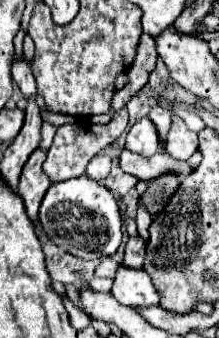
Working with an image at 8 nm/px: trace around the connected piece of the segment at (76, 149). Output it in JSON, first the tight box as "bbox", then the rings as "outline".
{"bbox":[44,109,128,183],"outline":[[[120,109],[112,117],[112,121],[106,123],[106,125],[92,125],[92,123],[86,123],[86,121],[78,121],[78,123],[72,123],[72,125],[58,127],[58,131],[54,135],[54,143],[48,149],[48,157],[44,161],[44,171],[50,177],[50,181],[58,183],[58,181],[66,181],[66,179],[84,175],[92,157],[98,155],[112,141],[116,141],[124,133],[126,125],[128,125],[128,111]]]}

